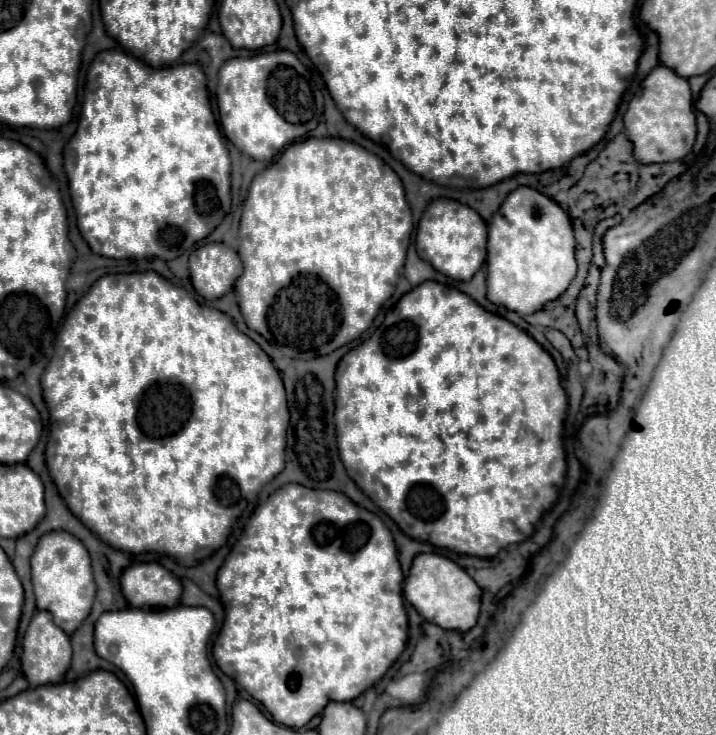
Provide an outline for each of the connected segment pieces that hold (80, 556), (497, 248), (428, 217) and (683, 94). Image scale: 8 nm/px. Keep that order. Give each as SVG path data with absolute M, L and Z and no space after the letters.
M52 531L40 539L30 559L30 565L38 609L50 611L56 619L56 625L66 635L72 635L80 627L80 623L88 617L96 595L96 583L92 577L90 555L86 547L66 531Z
M530 187L514 189L488 225L488 299L520 315L532 315L548 301L558 299L576 277L576 243L566 211L550 197Z
M434 199L418 223L416 249L418 255L442 275L456 281L470 281L486 261L486 223L468 205L454 199Z
M658 65L642 83L642 95L632 97L628 111L624 113L626 135L634 143L634 155L642 163L664 163L664 161L680 161L692 149L696 141L696 115L692 109L692 91L684 77L676 75L670 67Z

